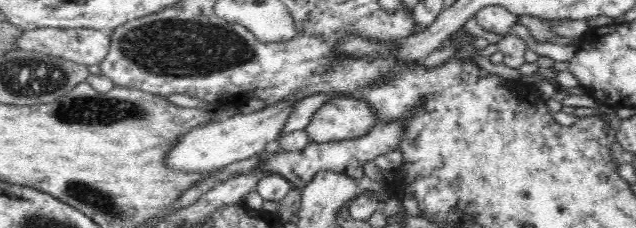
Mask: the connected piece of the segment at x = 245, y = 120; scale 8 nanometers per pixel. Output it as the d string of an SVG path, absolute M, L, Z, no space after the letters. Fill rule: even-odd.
M285 99L279 101L273 106L264 107L258 111L251 111L251 114L237 113L231 118L222 118L221 120L214 121L210 124L192 129L191 132L185 134L183 137L179 136L179 139L172 144L167 152L166 163L169 167L177 169L177 171L189 171L189 172L207 172L215 171L233 164L237 160L245 160L255 155L265 155L265 146L272 140L280 138L285 124L293 112L297 104L297 99Z

